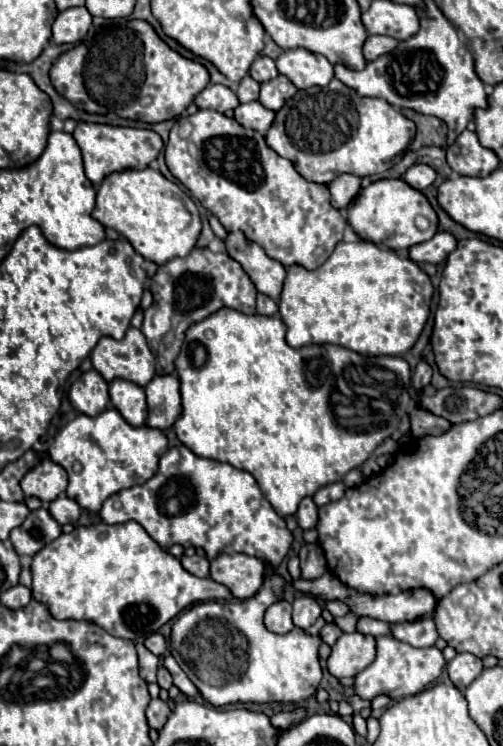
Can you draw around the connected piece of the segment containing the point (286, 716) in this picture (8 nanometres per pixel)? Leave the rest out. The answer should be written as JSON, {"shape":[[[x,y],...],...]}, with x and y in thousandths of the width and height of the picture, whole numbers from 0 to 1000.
{"shape":[[[590,946],[583,952],[571,952],[571,954],[551,954],[547,960],[539,960],[539,971],[555,979],[571,979],[579,976],[583,971],[594,971],[598,965],[610,962],[610,952],[602,946]]]}

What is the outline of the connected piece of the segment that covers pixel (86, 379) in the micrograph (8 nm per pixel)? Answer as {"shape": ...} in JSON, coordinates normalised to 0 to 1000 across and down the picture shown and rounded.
{"shape":[[[193,496],[169,499],[137,520],[141,544],[173,558],[201,555],[217,544],[217,517]]]}

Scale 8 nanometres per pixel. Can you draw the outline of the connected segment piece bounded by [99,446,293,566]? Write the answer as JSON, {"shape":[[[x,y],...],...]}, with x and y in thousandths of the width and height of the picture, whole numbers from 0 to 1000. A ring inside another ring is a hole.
{"shape":[[[372,598],[340,601],[320,614],[316,633],[300,643],[217,665],[197,689],[213,702],[245,702],[252,697],[276,700],[324,737],[340,735],[344,729],[360,729],[368,735],[388,732],[388,735],[404,735],[419,745],[419,751],[435,745],[439,740],[455,740],[455,743],[487,740],[495,745],[535,751],[543,759],[555,759],[559,751],[571,745],[575,732],[583,727],[583,718],[575,716],[575,708],[567,705],[567,697],[543,684],[543,678],[531,673],[523,660],[511,654],[511,646],[495,633],[471,630],[447,619],[400,614],[384,609]]]}

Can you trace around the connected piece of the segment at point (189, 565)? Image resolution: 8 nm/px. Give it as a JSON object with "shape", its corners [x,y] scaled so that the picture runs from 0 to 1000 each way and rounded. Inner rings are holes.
{"shape":[[[364,743],[364,745],[356,745],[356,753],[384,772],[396,772],[396,775],[412,775],[416,772],[416,751],[404,748],[404,745],[392,745],[392,743],[368,745]]]}

